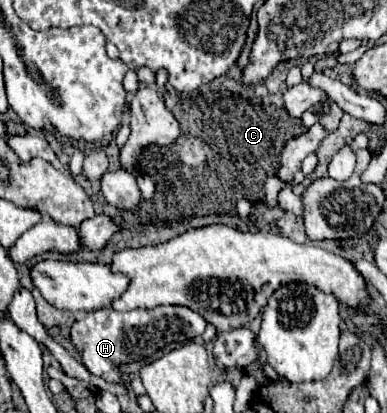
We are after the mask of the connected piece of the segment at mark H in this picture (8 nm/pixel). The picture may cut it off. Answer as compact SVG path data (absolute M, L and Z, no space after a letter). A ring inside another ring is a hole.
M157 306L151 310L117 312L113 308L99 308L87 312L85 318L71 326L71 344L81 354L83 366L107 382L119 382L123 378L121 366L139 362L145 356L153 356L169 344L181 344L197 338L205 332L205 318L185 306ZM179 336L183 340L179 340Z

